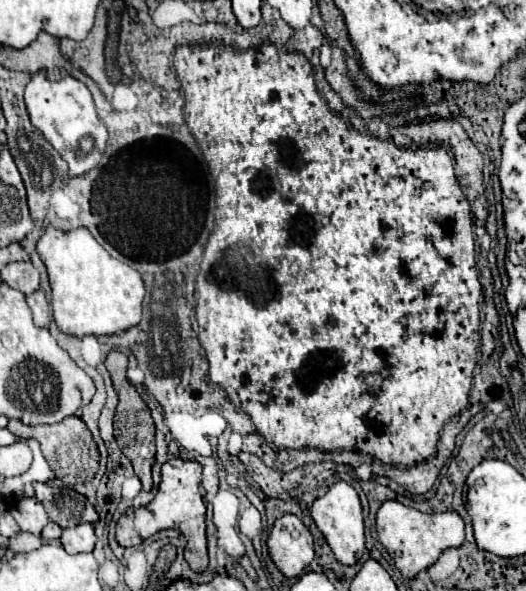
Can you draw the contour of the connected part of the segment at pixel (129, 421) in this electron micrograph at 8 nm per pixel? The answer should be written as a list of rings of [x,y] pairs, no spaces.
[[[111,351],[105,359],[105,365],[111,373],[113,379],[113,387],[119,395],[119,405],[117,405],[117,413],[113,419],[113,427],[115,427],[115,439],[117,445],[121,447],[121,451],[131,459],[135,475],[141,479],[143,489],[151,491],[153,481],[151,481],[151,467],[155,463],[155,423],[151,419],[151,411],[147,407],[147,403],[141,399],[141,395],[137,393],[137,389],[129,383],[127,379],[127,355],[121,351]]]

